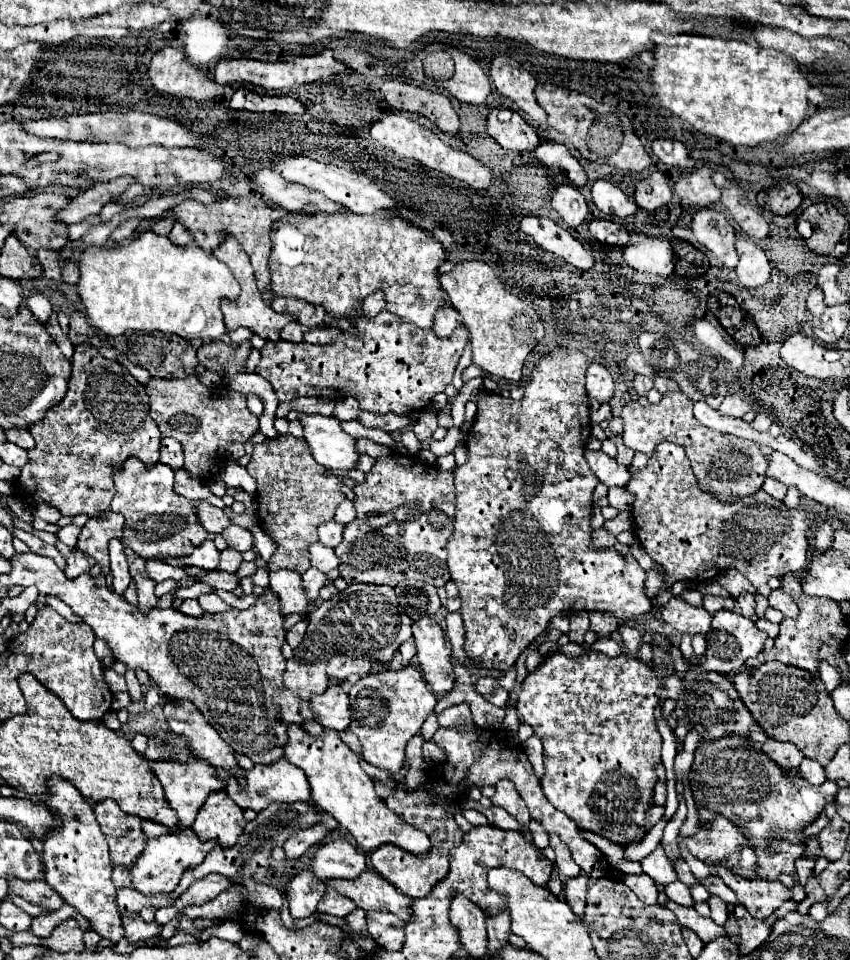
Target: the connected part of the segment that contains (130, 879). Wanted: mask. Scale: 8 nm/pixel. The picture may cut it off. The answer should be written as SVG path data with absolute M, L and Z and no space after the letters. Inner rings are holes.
M181 829L179 833L169 833L161 837L147 839L145 849L137 857L137 861L131 867L113 867L113 883L117 889L129 887L143 895L157 895L157 893L171 893L181 875L207 857L207 853L215 847L215 841L201 841L193 829Z

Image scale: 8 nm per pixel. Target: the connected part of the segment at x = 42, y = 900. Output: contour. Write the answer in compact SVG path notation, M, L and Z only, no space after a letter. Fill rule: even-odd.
M9 879L7 883L9 883L9 889L7 889L5 899L19 895L35 905L43 905L49 913L55 913L65 903L63 899L59 899L59 893L53 893L53 889L49 889L49 885L43 879L37 879L37 881Z

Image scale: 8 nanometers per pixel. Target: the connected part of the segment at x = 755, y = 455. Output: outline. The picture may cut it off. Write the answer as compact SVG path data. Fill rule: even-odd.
M669 391L657 405L641 407L637 401L629 401L621 411L625 429L623 443L633 451L641 451L647 457L663 441L673 441L685 447L685 455L691 461L699 487L719 501L735 501L737 497L753 495L761 489L767 471L767 457L759 445L733 435L723 435L707 429L693 417L693 401L681 391Z

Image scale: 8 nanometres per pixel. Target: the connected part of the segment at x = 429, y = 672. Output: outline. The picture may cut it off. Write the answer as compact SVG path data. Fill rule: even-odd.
M423 617L413 623L413 639L417 643L417 659L425 681L435 693L449 693L455 685L455 673L443 629L431 617Z

